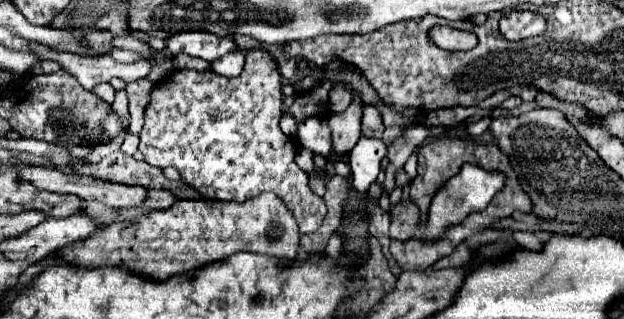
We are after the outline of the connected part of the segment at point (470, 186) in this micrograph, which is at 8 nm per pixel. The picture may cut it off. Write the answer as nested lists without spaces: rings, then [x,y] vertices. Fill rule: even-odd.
[[[470,163],[462,165],[460,173],[454,175],[432,199],[432,205],[430,205],[430,213],[428,213],[428,227],[426,227],[426,233],[436,239],[440,237],[448,225],[454,225],[454,223],[460,223],[462,219],[466,219],[466,215],[470,211],[480,211],[484,209],[490,199],[504,187],[504,179],[500,173],[486,173],[484,169],[480,167],[474,167]]]

